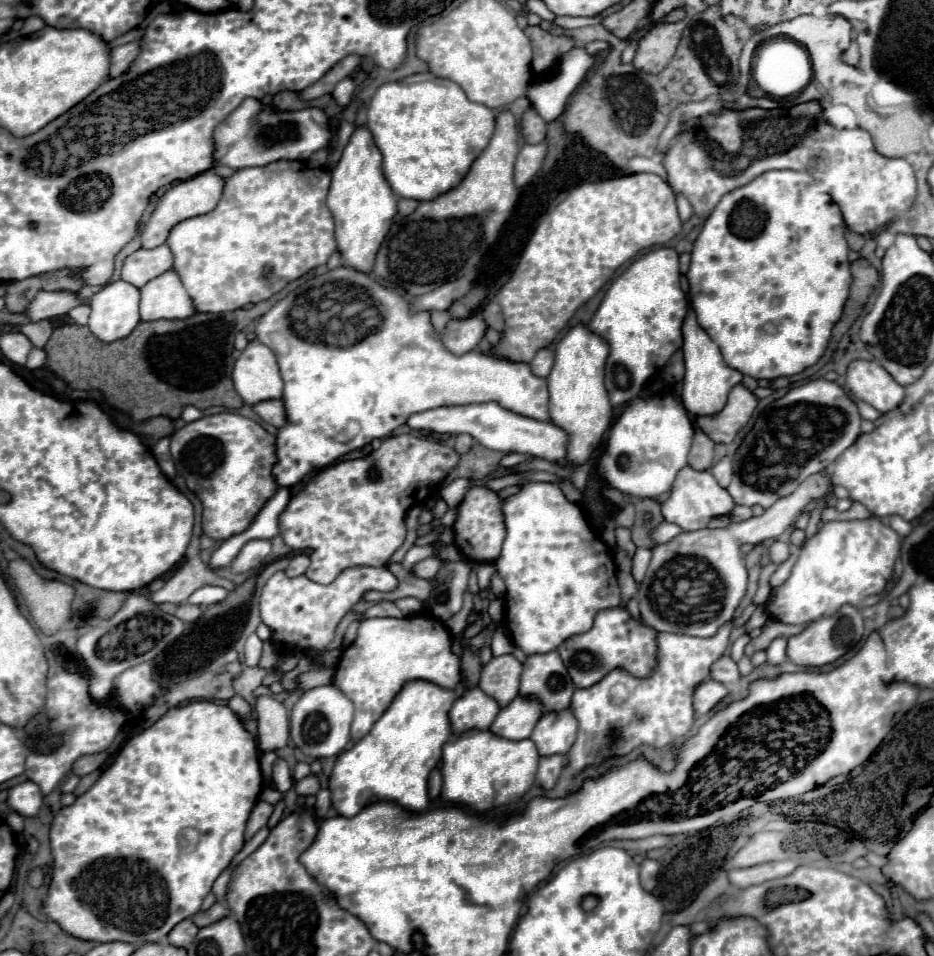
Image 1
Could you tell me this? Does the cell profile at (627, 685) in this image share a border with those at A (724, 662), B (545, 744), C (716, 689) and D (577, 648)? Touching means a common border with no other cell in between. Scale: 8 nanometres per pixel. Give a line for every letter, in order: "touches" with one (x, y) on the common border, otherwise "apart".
A: touches (713, 661)
B: touches (577, 729)
C: touches (692, 697)
D: touches (627, 672)

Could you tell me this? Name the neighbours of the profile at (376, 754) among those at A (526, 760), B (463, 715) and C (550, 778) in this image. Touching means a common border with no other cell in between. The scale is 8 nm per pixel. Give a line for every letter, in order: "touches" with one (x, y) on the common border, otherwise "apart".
A: touches (442, 750)
B: touches (451, 708)
C: apart

